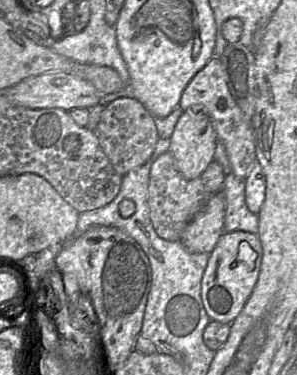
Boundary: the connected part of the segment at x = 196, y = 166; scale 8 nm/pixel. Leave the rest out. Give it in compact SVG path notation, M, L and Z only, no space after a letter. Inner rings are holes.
M204 109L183 112L169 140L168 151L178 171L187 180L198 178L214 161L218 139Z

